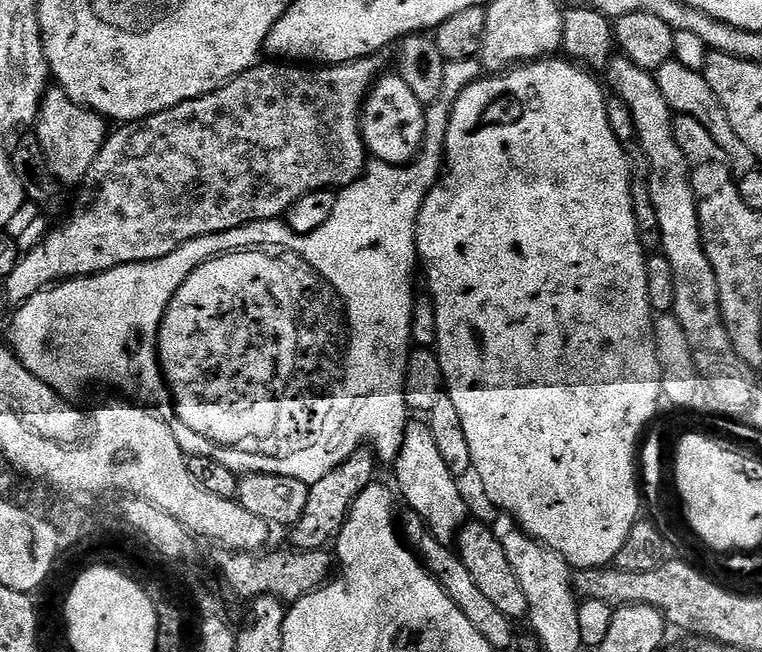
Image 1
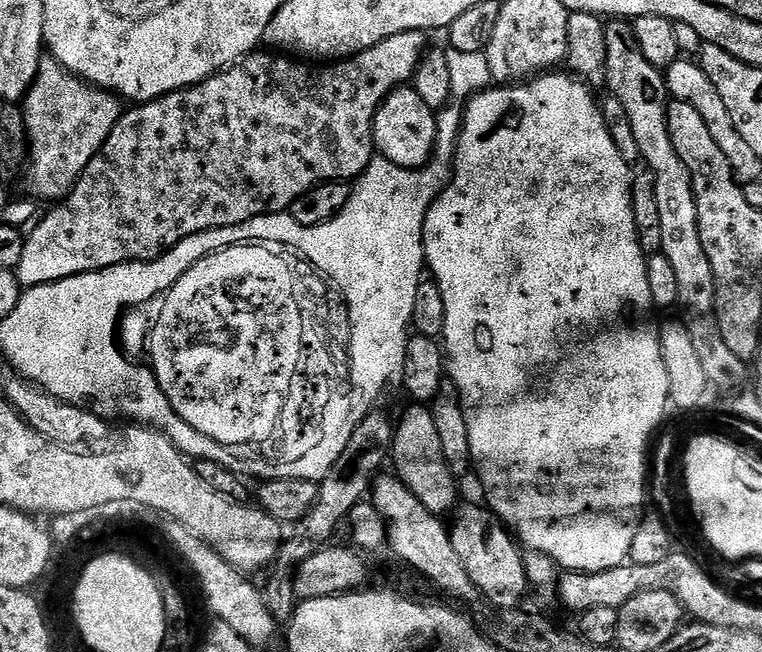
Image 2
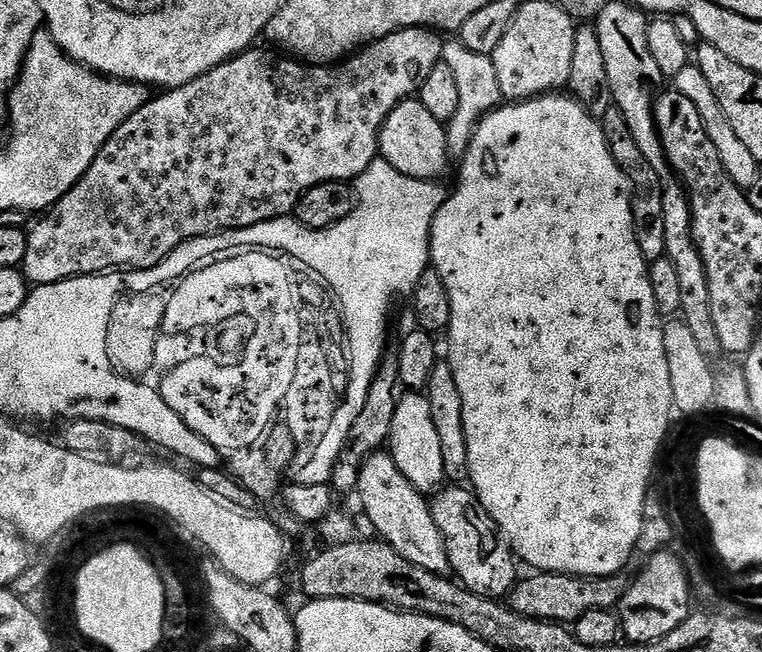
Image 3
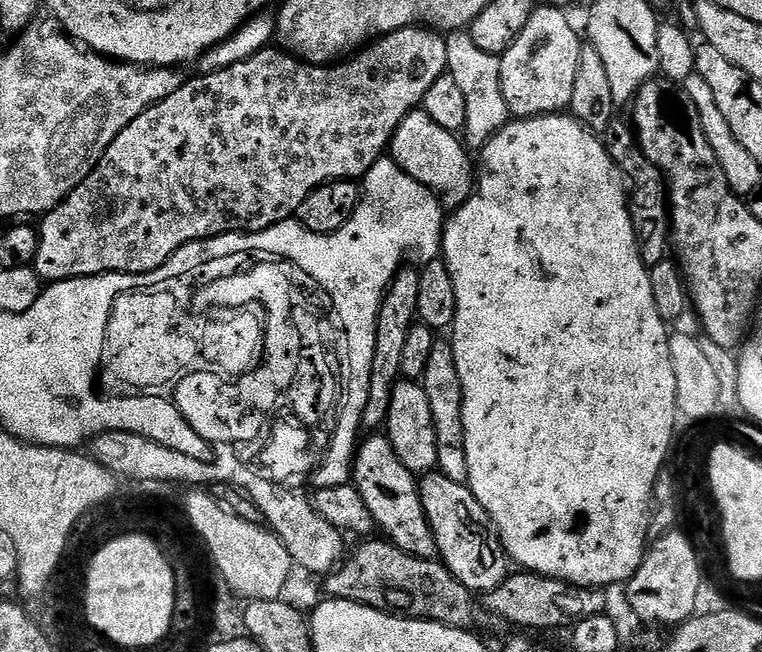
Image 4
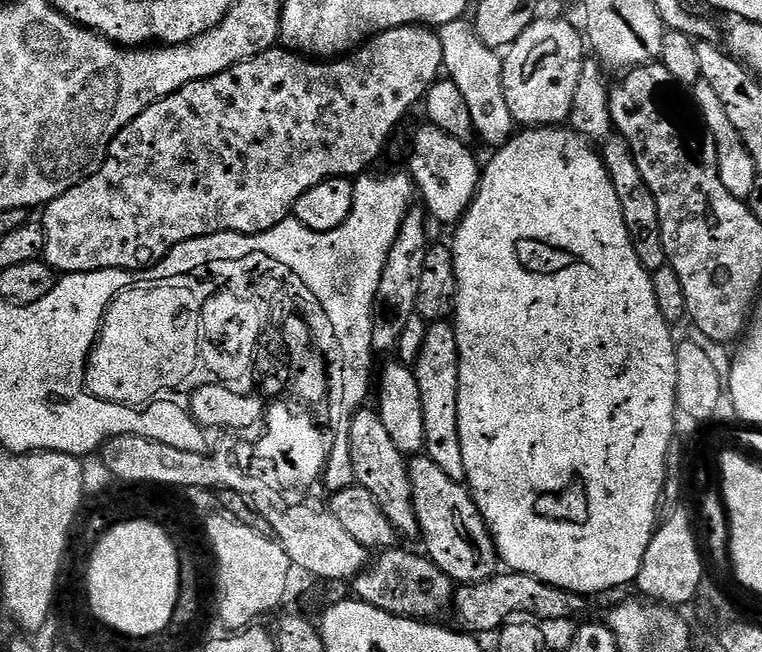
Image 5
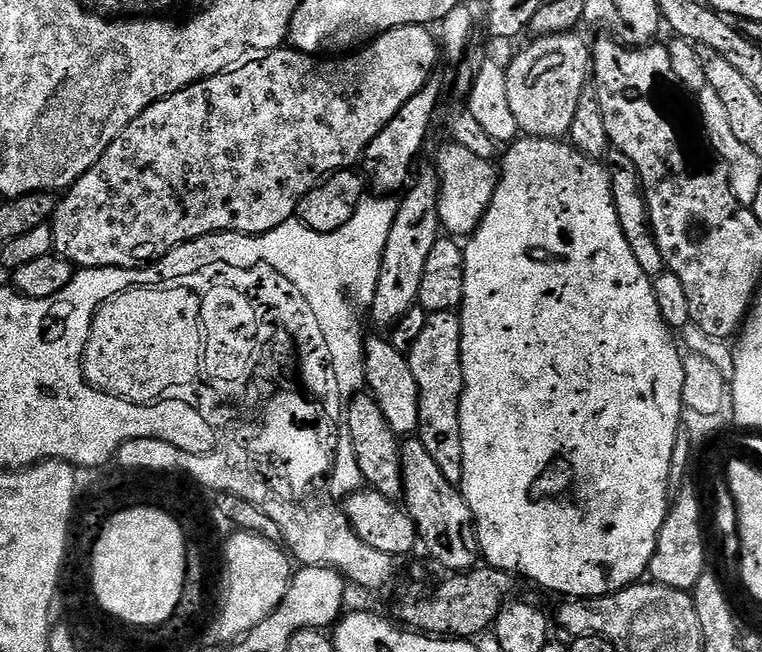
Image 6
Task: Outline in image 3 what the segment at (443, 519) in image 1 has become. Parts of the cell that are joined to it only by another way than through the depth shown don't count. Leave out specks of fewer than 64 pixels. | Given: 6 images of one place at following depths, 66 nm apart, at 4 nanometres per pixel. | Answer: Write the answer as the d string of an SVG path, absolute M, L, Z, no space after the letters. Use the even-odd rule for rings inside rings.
M408 390L401 395L398 410L394 410L394 423L390 425L386 451L394 458L394 466L402 470L410 486L425 494L435 494L445 487L442 446L438 439L438 429L434 426L434 413L423 391Z

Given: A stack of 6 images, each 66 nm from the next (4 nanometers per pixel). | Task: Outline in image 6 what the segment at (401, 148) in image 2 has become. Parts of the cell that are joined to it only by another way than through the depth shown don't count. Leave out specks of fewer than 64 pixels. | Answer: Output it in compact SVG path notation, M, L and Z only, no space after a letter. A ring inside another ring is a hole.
M445 142L437 150L434 164L440 178L438 210L441 229L449 237L467 238L476 231L488 203L492 201L498 179L497 169L493 161L477 158L471 150L466 150L466 146L458 146L451 142Z

